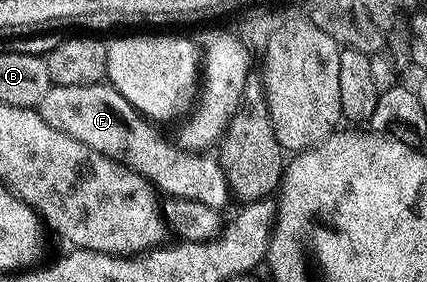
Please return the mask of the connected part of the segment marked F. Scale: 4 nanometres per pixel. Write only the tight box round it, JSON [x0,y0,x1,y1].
[37,83,229,209]

